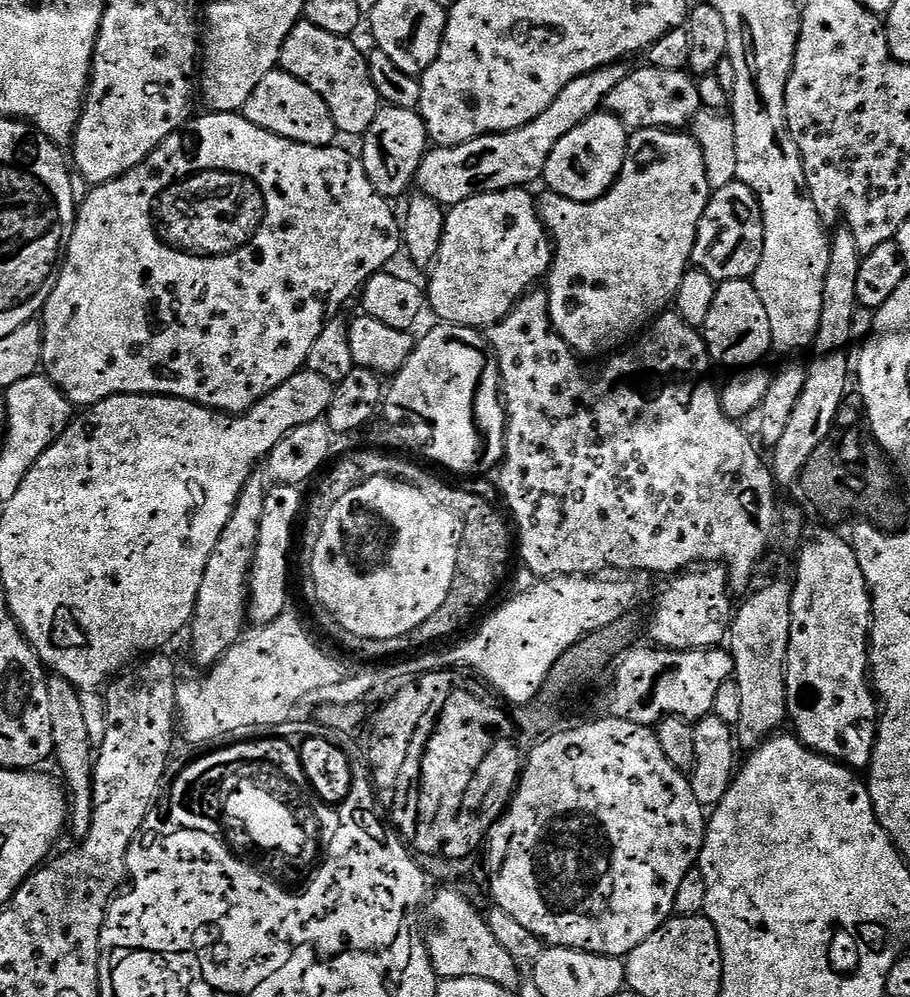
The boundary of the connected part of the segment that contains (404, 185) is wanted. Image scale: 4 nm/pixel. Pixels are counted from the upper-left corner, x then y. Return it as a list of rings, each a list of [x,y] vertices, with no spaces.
[[[381,107],[368,132],[362,137],[364,152],[362,159],[364,169],[378,194],[392,202],[395,196],[400,196],[408,187],[413,186],[420,171],[424,157],[430,148],[426,122],[414,108]]]

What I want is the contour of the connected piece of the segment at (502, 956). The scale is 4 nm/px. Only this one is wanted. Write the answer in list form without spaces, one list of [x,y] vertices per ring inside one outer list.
[[[444,886],[436,897],[433,895],[427,901],[428,913],[424,916],[422,935],[433,970],[437,977],[445,980],[477,976],[483,980],[503,981],[503,976],[514,967],[512,956],[506,954],[506,950],[502,950],[502,945],[494,939],[494,934],[490,934],[485,913],[480,913],[463,894],[455,887]]]

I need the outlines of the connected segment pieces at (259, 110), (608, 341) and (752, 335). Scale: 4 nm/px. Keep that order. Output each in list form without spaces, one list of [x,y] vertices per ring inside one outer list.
[[[273,70],[262,78],[262,82],[258,82],[254,94],[250,94],[244,104],[242,115],[254,122],[254,126],[299,144],[327,148],[337,143],[336,123],[326,102],[322,102],[322,98],[314,94],[306,82],[298,82],[298,78],[283,70]]]
[[[666,128],[633,131],[632,149],[624,161],[624,169],[605,196],[598,200],[579,204],[551,190],[539,193],[540,220],[554,245],[552,267],[546,277],[548,317],[557,334],[581,357],[612,354],[607,352],[647,329],[676,299],[678,286],[682,286],[682,278],[692,264],[699,220],[714,191],[696,137],[686,133]]]
[[[751,279],[727,280],[717,287],[716,297],[710,306],[710,314],[706,314],[706,322],[702,325],[702,335],[713,365],[725,364],[728,368],[736,368],[732,370],[744,370],[749,366],[756,366],[748,364],[758,363],[768,351],[773,351],[770,318],[766,318],[766,306],[762,306],[762,298],[752,285]]]

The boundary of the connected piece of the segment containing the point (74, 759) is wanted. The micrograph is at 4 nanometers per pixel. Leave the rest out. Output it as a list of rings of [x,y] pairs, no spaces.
[[[52,674],[48,677],[50,690],[50,726],[54,730],[54,761],[64,775],[63,783],[70,793],[70,832],[83,838],[92,822],[92,766],[94,763],[94,740],[88,726],[88,716],[80,701],[81,689],[75,688],[66,678]]]

